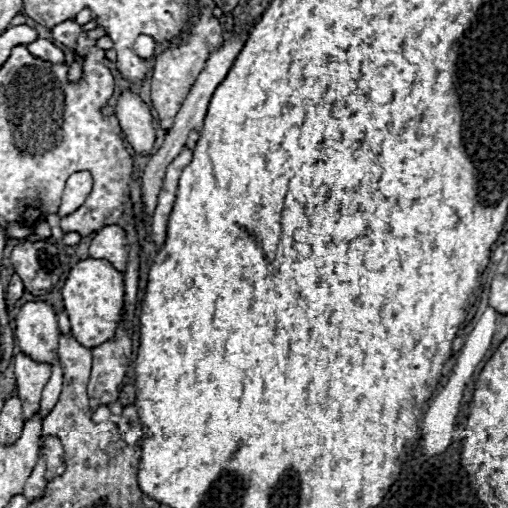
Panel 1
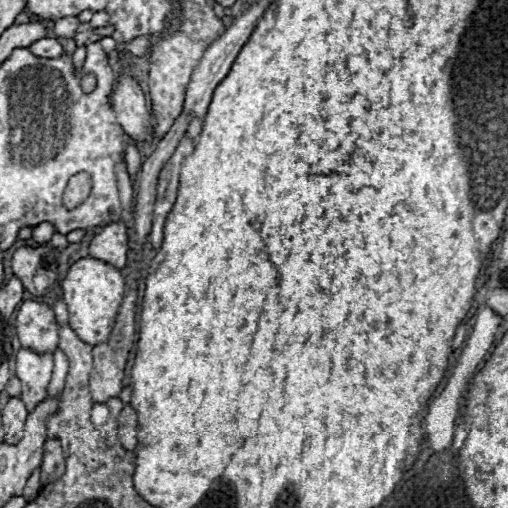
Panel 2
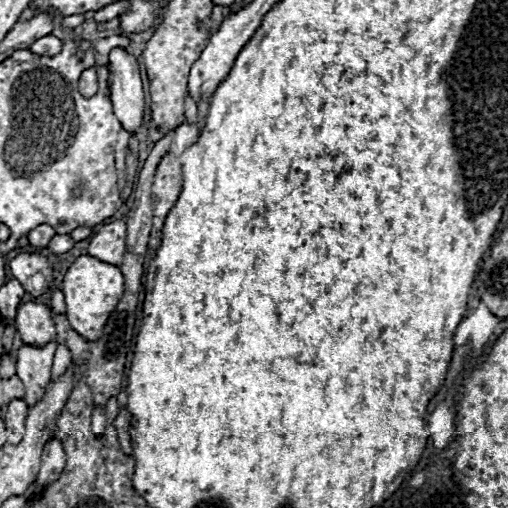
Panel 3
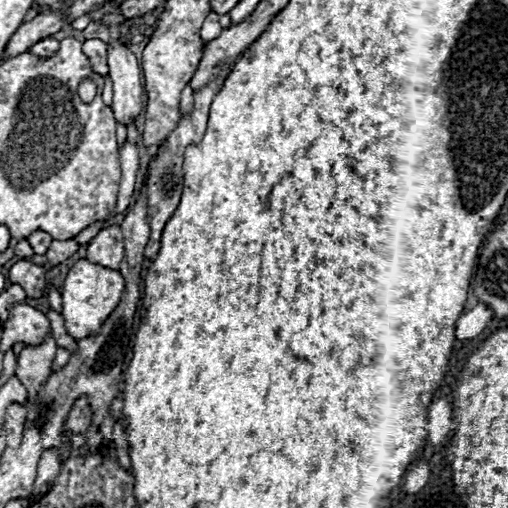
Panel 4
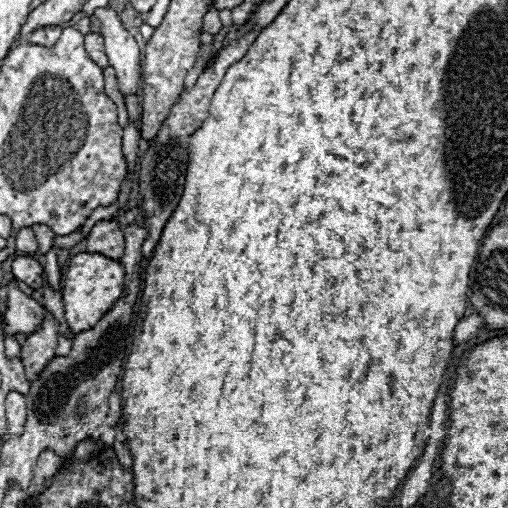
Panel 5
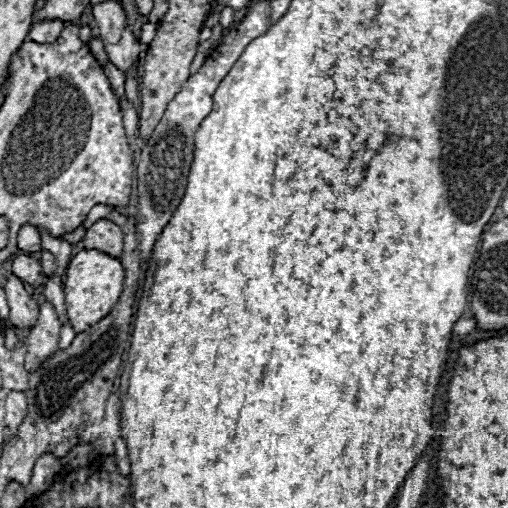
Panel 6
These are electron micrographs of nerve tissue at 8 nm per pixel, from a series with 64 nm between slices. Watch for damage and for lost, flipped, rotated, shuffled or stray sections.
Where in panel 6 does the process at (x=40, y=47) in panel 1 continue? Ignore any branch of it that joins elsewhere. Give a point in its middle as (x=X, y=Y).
(x=44, y=31)

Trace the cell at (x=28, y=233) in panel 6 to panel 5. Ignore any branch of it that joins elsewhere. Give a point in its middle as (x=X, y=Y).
(x=27, y=241)

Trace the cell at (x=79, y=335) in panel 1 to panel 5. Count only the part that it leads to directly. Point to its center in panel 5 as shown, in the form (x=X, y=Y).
(x=94, y=284)

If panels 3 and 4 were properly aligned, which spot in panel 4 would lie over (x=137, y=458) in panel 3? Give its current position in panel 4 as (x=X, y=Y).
(x=136, y=464)

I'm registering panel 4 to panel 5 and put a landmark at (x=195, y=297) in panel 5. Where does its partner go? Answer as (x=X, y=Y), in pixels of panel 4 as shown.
(x=194, y=303)

